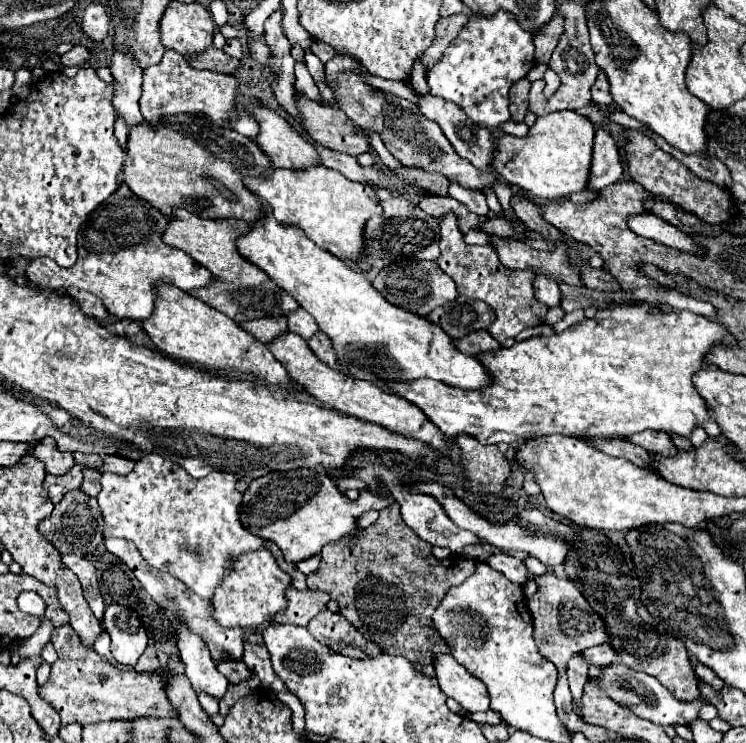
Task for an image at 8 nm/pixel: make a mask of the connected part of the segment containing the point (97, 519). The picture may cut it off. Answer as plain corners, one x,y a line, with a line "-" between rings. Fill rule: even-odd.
82,490
66,492
62,502
54,506
54,512
48,518
40,520
38,528
48,538
48,542
54,544
54,548
64,554
68,552
68,554
76,554
76,556
88,556
104,542
104,536
102,536
104,518
98,508
98,502
96,502
96,498
90,498
88,494
84,494

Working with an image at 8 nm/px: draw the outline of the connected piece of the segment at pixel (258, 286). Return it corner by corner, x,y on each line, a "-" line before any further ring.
174,210
174,218
168,222
162,240
164,244
188,252
188,256
208,268
212,274
212,280
196,290
190,290
188,294
206,302
208,306
216,308
218,312
226,314
234,322
244,322
244,320
254,320
254,318
264,318
264,316
284,316
292,310
296,310
296,300
288,296
286,292
278,290
268,276
260,274
260,270
254,264
248,264
238,252
236,252
236,236
248,232
250,224
244,220
234,220
234,218
220,218
220,220
206,220
194,214
188,214
184,210

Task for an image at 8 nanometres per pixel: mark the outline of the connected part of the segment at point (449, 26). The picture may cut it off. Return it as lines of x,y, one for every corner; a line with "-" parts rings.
456,14
456,16
450,16
450,18
442,18
438,22
436,38
422,58
424,66
432,66
432,60
438,60
442,56
444,48
450,46
450,42
460,34
460,30
466,26
466,22
468,22
468,14

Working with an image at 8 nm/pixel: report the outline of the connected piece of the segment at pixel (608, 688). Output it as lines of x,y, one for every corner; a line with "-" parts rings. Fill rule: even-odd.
610,664
602,670
600,676
590,678
596,682
596,686
600,690
604,690
616,704
626,706
630,712
634,712
636,716
644,718
644,720
652,720
658,726
668,726
668,724
688,724
692,718
696,718
696,710
700,706
707,705
708,702
702,698
694,700
692,704
684,704
680,700
676,700
674,696
668,696
668,690
656,682
652,676
644,674
644,672
634,672
624,664

